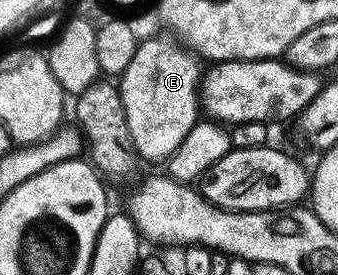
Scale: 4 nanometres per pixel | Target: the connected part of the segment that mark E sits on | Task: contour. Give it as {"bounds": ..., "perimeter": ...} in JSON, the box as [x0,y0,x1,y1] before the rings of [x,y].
{"bounds":[118,39,202,164],"perimeter":[[[145,39],[138,54],[134,54],[134,62],[130,62],[130,70],[126,70],[118,84],[136,152],[141,161],[148,163],[149,160],[152,164],[158,163],[159,160],[160,163],[167,162],[178,150],[178,146],[186,142],[186,134],[190,134],[190,130],[194,130],[194,126],[202,120],[201,61],[187,47],[181,46],[175,39],[172,40]]]}

